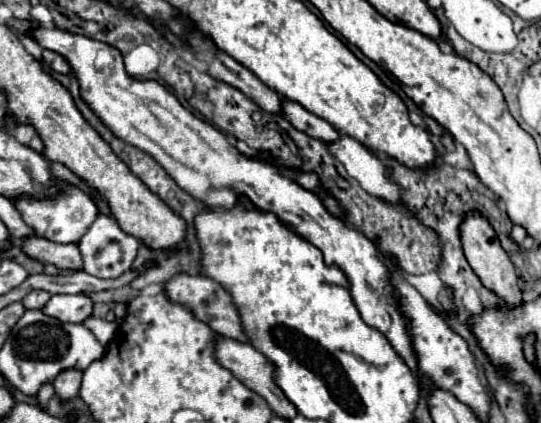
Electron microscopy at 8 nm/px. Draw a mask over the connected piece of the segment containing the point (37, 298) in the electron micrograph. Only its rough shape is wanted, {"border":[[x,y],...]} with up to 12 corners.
{"border":[[32,290],[22,304],[30,308],[44,308],[52,298],[50,292]]}

